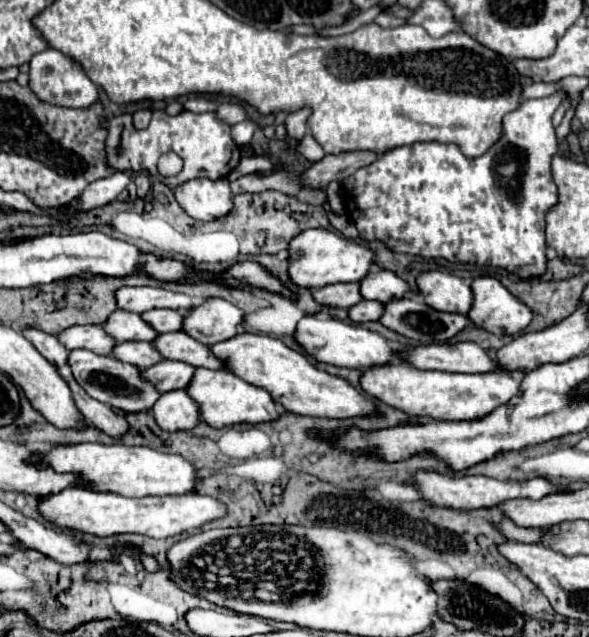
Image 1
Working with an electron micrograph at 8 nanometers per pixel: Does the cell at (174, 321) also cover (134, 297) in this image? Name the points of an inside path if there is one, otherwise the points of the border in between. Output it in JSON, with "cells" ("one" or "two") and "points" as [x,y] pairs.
{"cells":"two","points":[[142,315],[144,312],[148,312],[148,310],[162,308],[180,310],[180,312],[185,313]]}

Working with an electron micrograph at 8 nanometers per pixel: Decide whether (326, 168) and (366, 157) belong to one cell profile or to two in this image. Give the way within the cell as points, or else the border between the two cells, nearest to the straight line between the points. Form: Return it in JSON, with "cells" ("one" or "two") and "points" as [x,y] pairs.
{"cells":"one","points":[[346,164]]}

